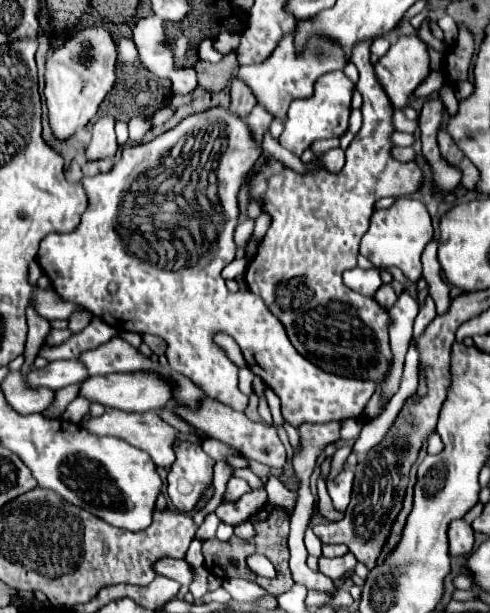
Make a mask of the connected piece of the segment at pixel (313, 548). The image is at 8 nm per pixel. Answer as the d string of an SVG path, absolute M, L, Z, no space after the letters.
M310 527L305 531L304 545L306 545L306 549L308 549L308 553L310 553L312 557L320 557L320 555L322 555L322 543L320 543L320 539L312 533Z

